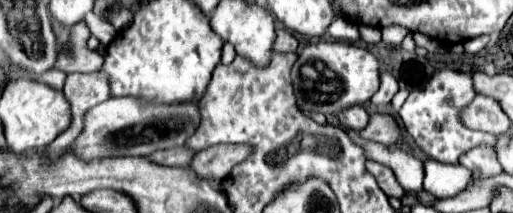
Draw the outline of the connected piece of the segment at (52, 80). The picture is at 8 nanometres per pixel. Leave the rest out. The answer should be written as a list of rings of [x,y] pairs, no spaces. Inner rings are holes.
[[[52,68],[52,70],[48,70],[48,74],[42,74],[42,76],[36,78],[36,80],[38,80],[38,82],[44,82],[44,84],[48,84],[48,86],[52,86],[54,90],[62,90],[64,80],[66,80],[66,74],[60,72],[60,70],[56,70],[56,68]]]

